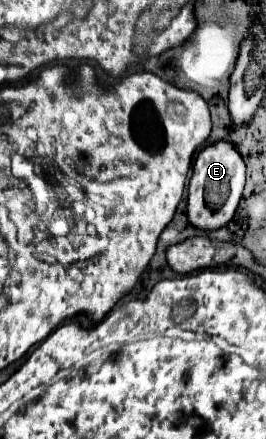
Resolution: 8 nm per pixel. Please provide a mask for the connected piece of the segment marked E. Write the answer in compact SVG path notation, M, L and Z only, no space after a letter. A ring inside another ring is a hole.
M217 140L201 148L193 162L193 174L189 182L189 200L187 200L189 222L203 230L215 230L225 226L237 210L243 186L245 186L245 162L235 144L231 144L229 140Z

